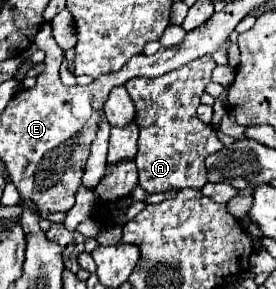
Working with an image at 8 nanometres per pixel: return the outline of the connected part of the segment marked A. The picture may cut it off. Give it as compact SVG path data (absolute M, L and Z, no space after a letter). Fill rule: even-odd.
M206 55L162 77L134 77L130 79L130 83L126 83L130 99L136 107L136 123L140 127L138 155L134 159L140 173L138 185L146 193L164 193L184 187L202 189L208 183L208 169L204 161L224 145L216 137L212 127L196 117L196 107L200 105L200 97L212 77L214 67L216 63Z

